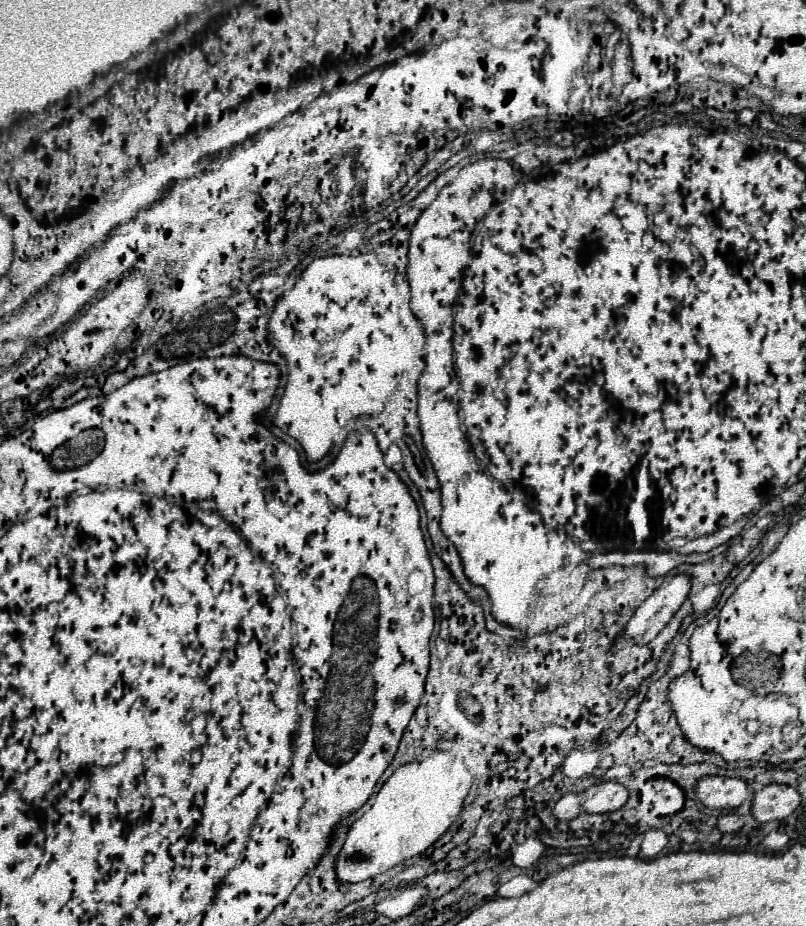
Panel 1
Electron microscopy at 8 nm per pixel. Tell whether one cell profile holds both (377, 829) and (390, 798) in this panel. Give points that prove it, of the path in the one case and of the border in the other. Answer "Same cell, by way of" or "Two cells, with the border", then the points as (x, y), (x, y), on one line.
Same cell, by way of (382, 812)

